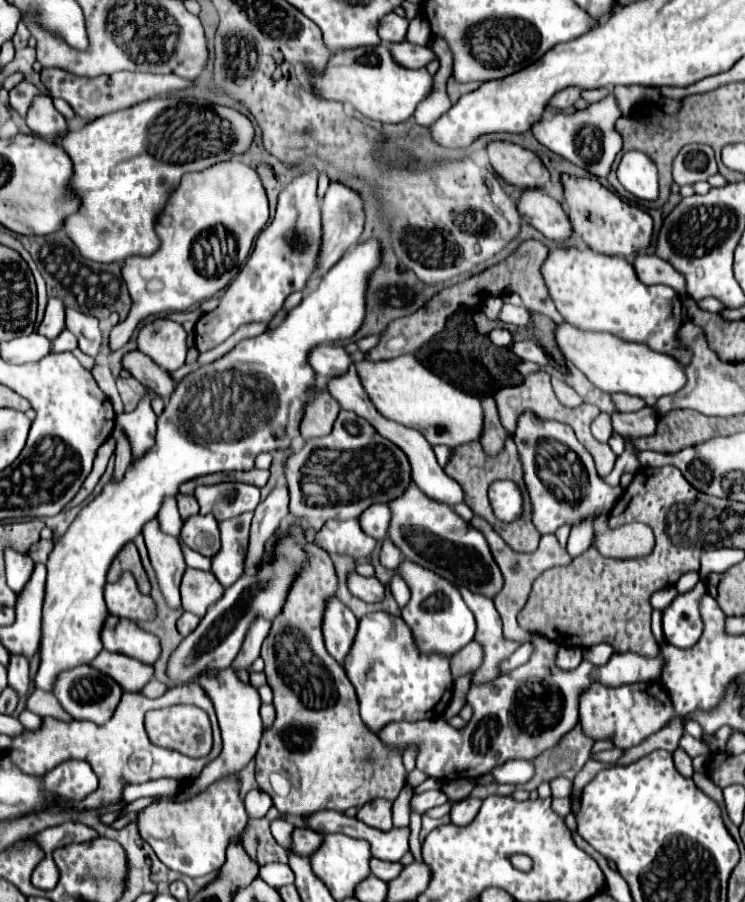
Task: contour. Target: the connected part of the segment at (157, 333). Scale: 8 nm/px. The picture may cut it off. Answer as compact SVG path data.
M156 320L138 332L138 350L164 370L178 370L186 362L186 330L174 320Z

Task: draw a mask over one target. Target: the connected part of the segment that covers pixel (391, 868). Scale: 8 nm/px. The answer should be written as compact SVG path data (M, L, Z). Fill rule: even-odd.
M372 858L370 860L370 868L372 868L372 874L378 876L380 880L384 882L390 882L394 878L398 878L398 874L402 872L402 864L400 862L384 862L384 860L378 860L378 858Z

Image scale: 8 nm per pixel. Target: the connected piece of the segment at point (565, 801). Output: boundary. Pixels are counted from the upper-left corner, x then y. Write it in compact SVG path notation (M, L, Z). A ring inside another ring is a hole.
M554 798L552 800L552 808L554 808L554 812L558 814L558 816L562 816L562 818L566 818L572 810L570 810L570 798Z

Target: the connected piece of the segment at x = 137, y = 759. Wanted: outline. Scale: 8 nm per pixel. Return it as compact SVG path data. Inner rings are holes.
M196 682L178 686L178 688L170 688L158 700L148 700L140 692L132 692L132 694L126 692L122 696L118 708L120 708L120 712L116 710L110 724L106 724L106 726L96 726L86 720L62 722L56 718L44 718L42 730L26 732L24 736L14 738L14 744L10 748L10 756L20 770L24 770L26 774L32 774L32 776L42 776L68 758L78 758L78 760L90 762L90 766L98 774L100 788L94 794L90 794L84 802L62 806L62 808L88 808L90 810L90 808L98 808L104 802L120 800L124 782L146 782L146 780L164 778L164 776L166 778L196 778L202 769L214 760L222 750L221 732L213 704L206 696L206 692ZM170 704L196 704L198 708L202 708L208 714L213 734L213 746L209 755L203 758L188 758L176 750L154 746L148 740L146 730L144 730L144 712L166 708Z

